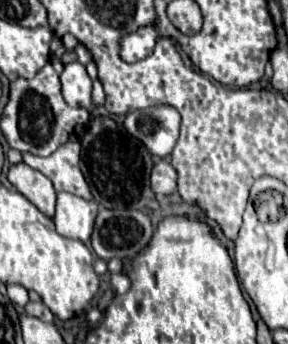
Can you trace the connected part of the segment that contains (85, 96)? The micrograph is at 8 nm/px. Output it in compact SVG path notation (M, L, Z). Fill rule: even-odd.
M70 62L64 66L60 74L62 82L62 96L70 106L90 108L90 94L92 94L92 80L86 72L86 66L80 62Z

